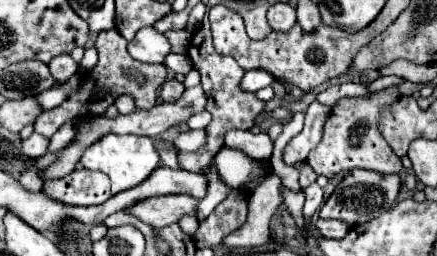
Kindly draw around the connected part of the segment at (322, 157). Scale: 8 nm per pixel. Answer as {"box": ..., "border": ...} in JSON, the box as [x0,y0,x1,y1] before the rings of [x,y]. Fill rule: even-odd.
{"box":[307,86,401,178],"border":[[[391,86],[361,98],[341,98],[335,108],[331,108],[331,116],[327,116],[327,124],[323,126],[323,140],[311,150],[311,156],[307,158],[307,164],[315,170],[315,174],[333,178],[335,174],[353,168],[365,168],[379,174],[401,174],[401,158],[391,152],[391,146],[379,132],[379,114],[399,96],[399,88]]]}

